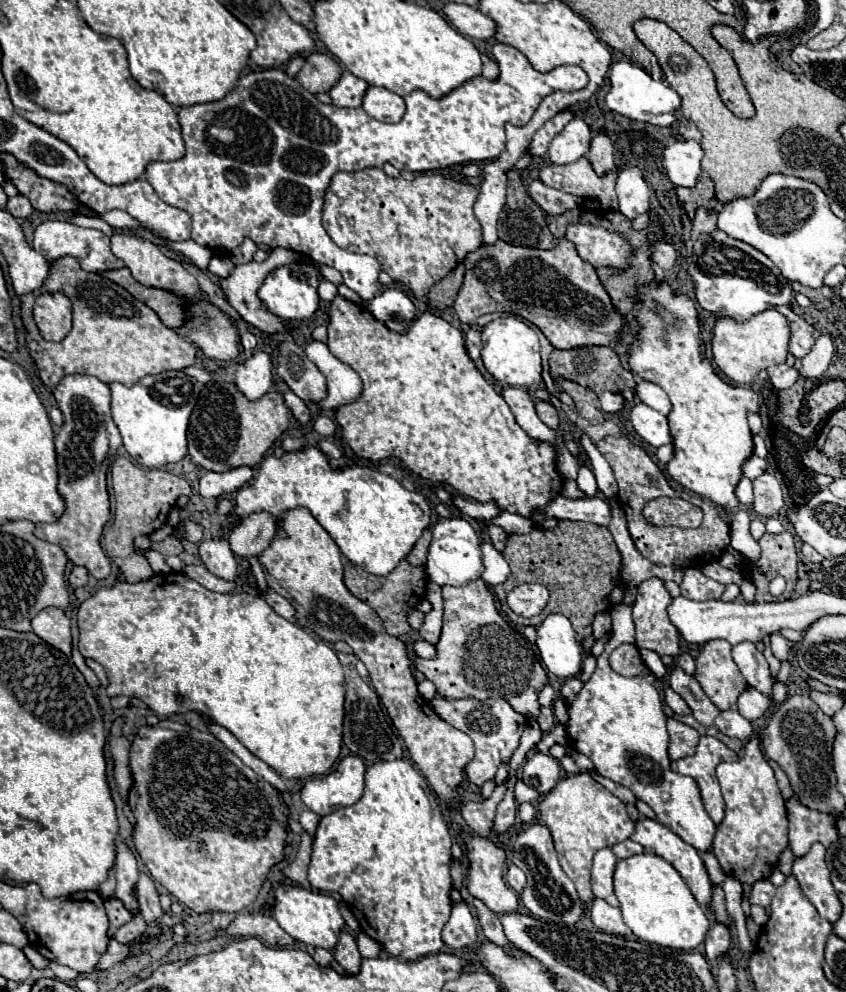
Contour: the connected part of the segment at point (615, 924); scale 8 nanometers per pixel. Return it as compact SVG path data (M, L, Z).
M596 898L596 900L592 902L590 916L592 916L592 922L594 922L602 932L608 932L608 934L614 934L614 936L624 936L624 938L628 938L628 940L634 938L632 930L630 930L630 928L624 924L624 920L622 920L620 908L614 908L614 906L610 906L608 902Z

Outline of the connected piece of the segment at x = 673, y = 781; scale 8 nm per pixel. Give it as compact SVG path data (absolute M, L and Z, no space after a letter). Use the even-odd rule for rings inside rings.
M618 604L612 608L612 638L598 658L596 670L592 678L582 686L574 702L568 704L568 740L578 752L594 762L596 772L630 788L636 798L644 800L656 812L658 822L662 822L682 840L686 840L686 844L692 844L692 848L696 848L700 854L712 852L716 824L704 810L696 780L670 770L670 758L666 752L666 714L662 712L660 694L654 688L656 678L626 678L616 674L608 664L610 652L624 642L634 642L632 608L626 604ZM662 794L668 794L668 800L664 800Z

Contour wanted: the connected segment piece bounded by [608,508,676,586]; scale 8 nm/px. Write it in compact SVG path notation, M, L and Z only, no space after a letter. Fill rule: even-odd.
M612 508L612 522L610 522L608 530L614 536L614 542L622 554L620 576L626 584L638 586L652 576L658 576L662 580L676 580L676 568L674 566L654 564L636 550L636 546L630 538L630 532L626 528L626 516L624 516L622 508Z

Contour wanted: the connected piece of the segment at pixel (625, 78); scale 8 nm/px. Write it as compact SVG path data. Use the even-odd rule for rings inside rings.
M618 60L610 66L610 90L606 94L606 106L614 114L626 116L636 122L648 122L654 126L670 126L674 124L680 108L680 96L664 82L652 80L640 66L630 64L628 60Z

